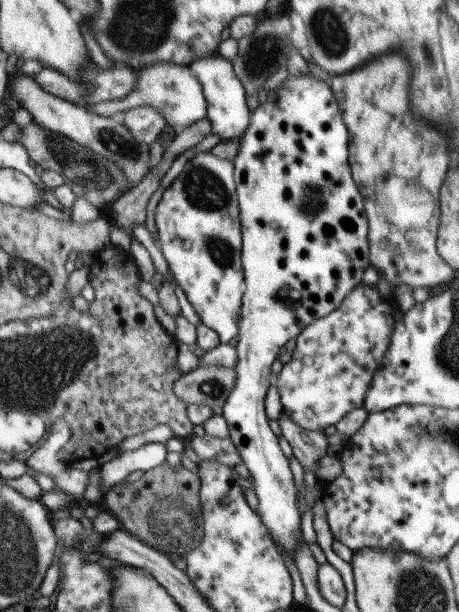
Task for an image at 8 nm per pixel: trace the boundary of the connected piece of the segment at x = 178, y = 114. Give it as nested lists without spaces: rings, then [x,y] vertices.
[[[159,63],[152,68],[140,70],[138,85],[128,98],[100,102],[98,104],[83,104],[88,112],[94,112],[98,116],[120,117],[128,110],[145,105],[152,106],[161,111],[174,130],[182,130],[191,124],[200,123],[209,117],[207,109],[207,96],[204,86],[200,83],[190,67],[182,67],[173,63]]]

